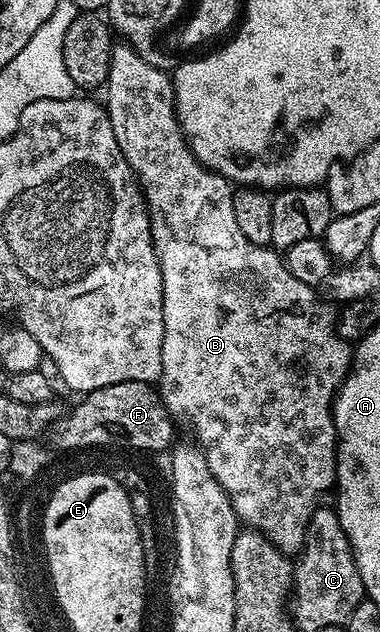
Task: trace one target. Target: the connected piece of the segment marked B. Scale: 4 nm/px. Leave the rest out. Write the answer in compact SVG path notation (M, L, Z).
M115 44L111 48L111 67L105 83L106 90L105 109L113 124L113 136L117 136L117 148L121 148L125 160L130 164L142 193L149 196L151 242L159 258L163 285L163 347L161 348L161 376L157 383L159 397L162 398L165 408L172 416L176 419L187 417L191 421L191 426L195 429L194 441L207 457L209 472L213 472L213 476L225 488L240 523L260 530L284 554L298 555L307 538L307 525L310 524L318 507L318 494L323 489L332 489L335 485L337 443L333 407L339 386L347 379L347 372L351 369L352 347L348 339L342 338L338 332L336 311L334 309L331 311L332 307L322 297L319 299L315 295L316 287L297 280L297 276L289 272L286 261L274 249L245 240L241 228L237 228L231 203L232 183L214 170L208 170L195 159L189 139L179 126L179 118L175 115L175 84L172 75L168 71L153 68L153 64L141 60L141 56L133 47Z

